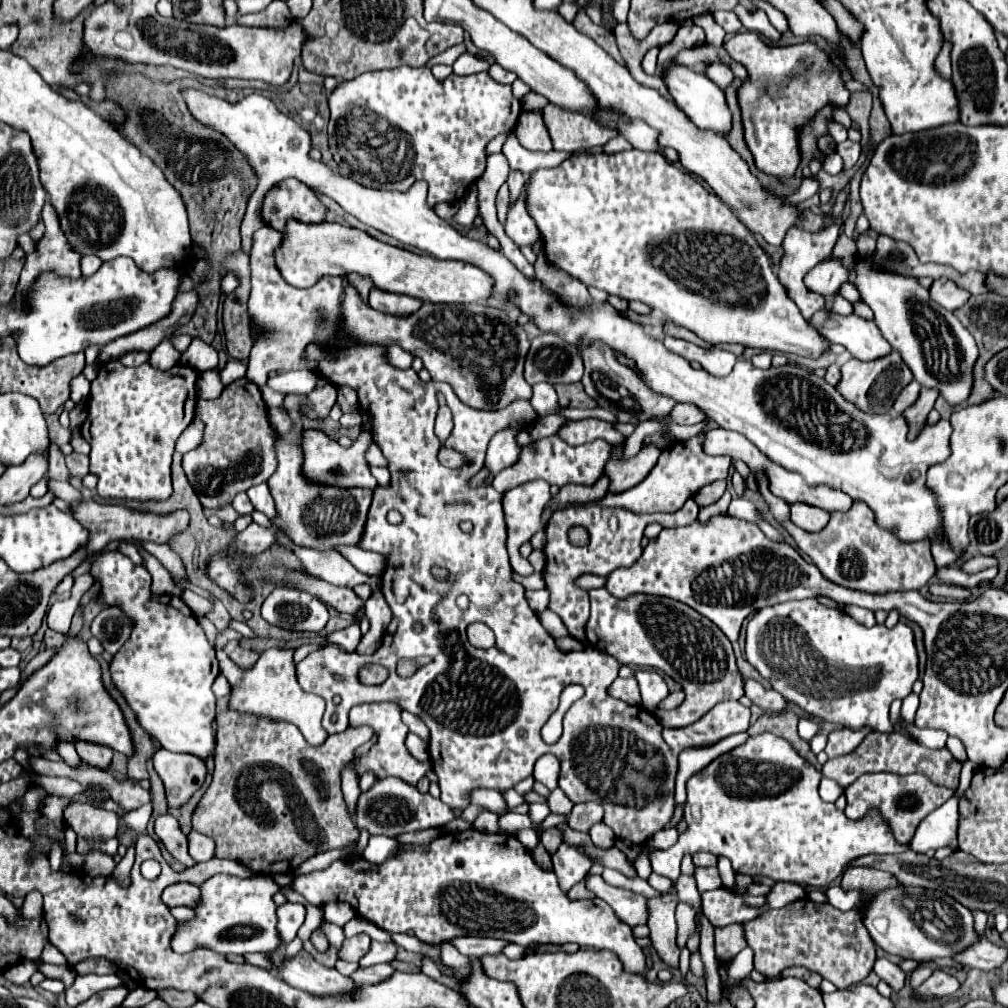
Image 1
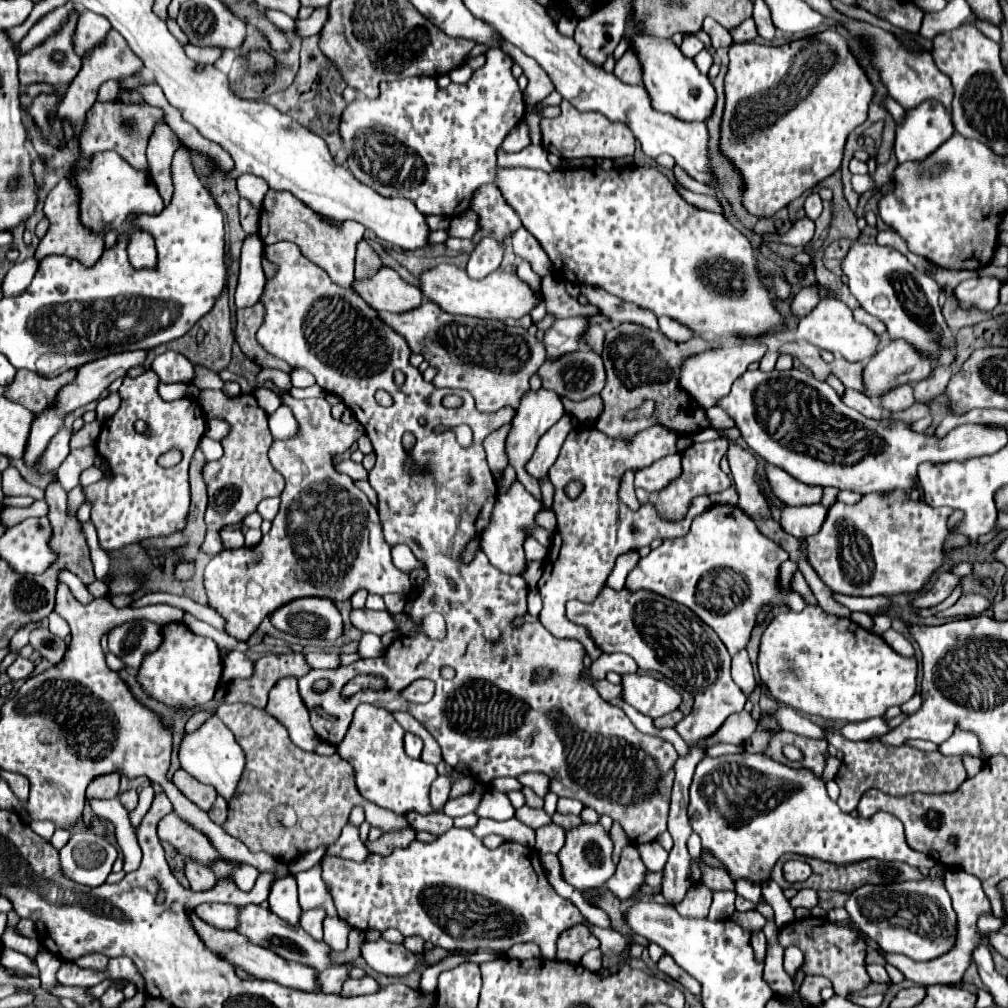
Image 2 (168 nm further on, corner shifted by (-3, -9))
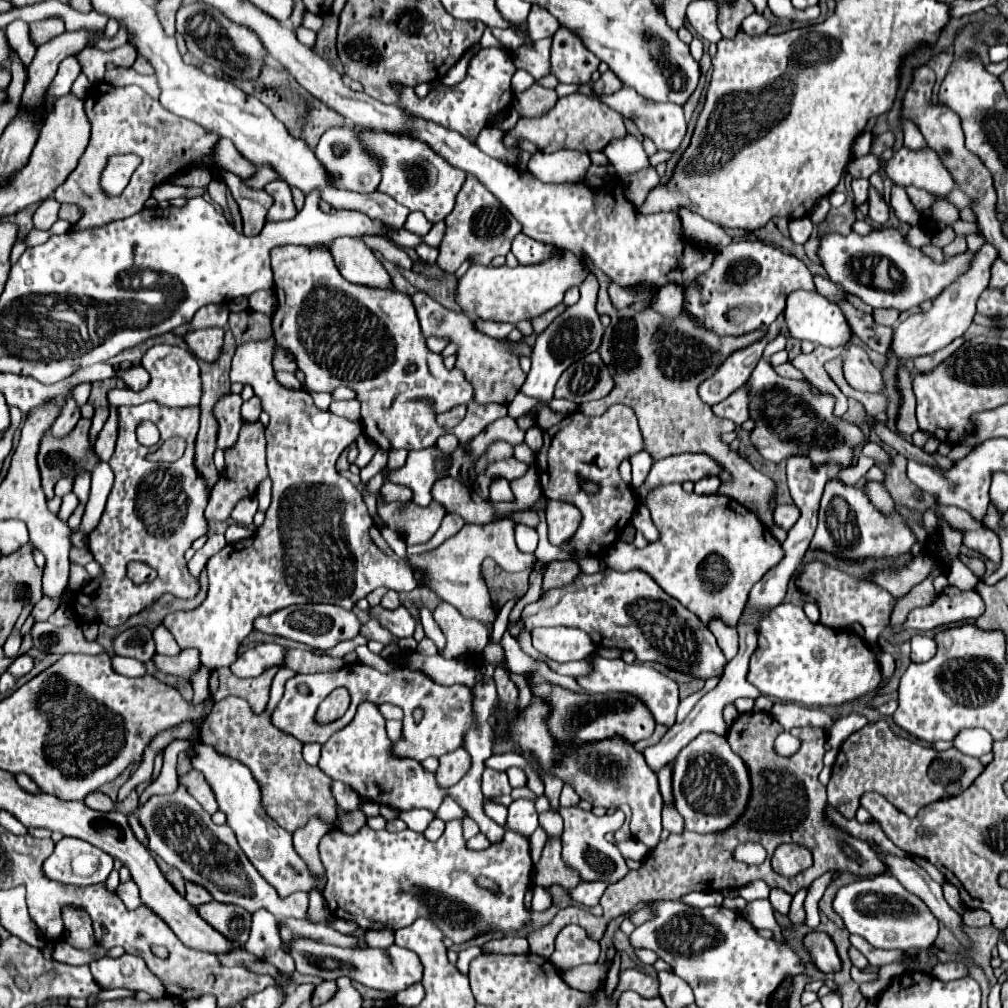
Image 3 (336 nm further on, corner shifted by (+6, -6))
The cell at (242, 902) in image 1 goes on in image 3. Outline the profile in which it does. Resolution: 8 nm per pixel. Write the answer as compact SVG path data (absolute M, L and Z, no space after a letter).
M291 939L291 943L287 943L289 947L289 955L295 961L295 967L299 973L303 975L317 975L321 979L337 979L341 975L359 981L367 987L373 989L383 989L383 991L403 991L405 987L409 987L415 981L421 981L423 977L423 967L419 957L409 951L403 949L399 945L391 945L387 949L343 949L343 947L335 947L335 945L325 945L325 943L315 943L313 939Z

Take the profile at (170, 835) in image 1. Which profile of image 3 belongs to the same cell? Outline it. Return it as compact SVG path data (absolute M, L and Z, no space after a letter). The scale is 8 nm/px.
M185 883L185 887L187 887L185 897L187 897L187 901L189 901L193 907L199 907L199 905L209 903L209 901L213 899L211 893L209 893L205 887L199 887L199 883Z

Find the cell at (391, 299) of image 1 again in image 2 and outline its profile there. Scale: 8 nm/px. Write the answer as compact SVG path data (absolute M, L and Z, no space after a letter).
M380 266L374 276L352 282L352 288L376 310L408 312L422 304L422 292L406 284L396 270Z

